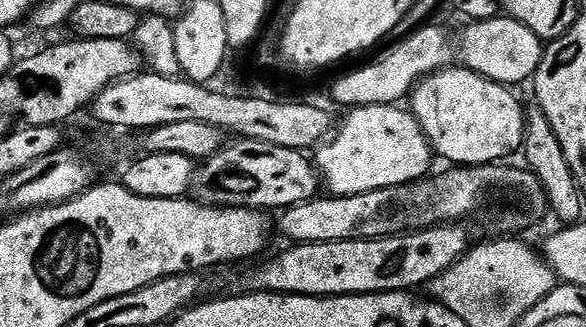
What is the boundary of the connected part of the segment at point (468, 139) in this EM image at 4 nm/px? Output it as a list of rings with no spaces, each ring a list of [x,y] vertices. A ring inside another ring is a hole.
[[[444,68],[438,70],[436,74],[430,74],[428,78],[423,79],[418,86],[415,87],[413,93],[409,98],[409,109],[414,114],[415,119],[421,124],[421,128],[425,132],[427,141],[431,143],[432,151],[436,155],[439,154],[443,158],[448,158],[451,164],[458,164],[459,166],[485,166],[488,164],[499,164],[507,158],[511,153],[518,151],[523,145],[523,127],[525,125],[525,106],[522,106],[517,99],[514,98],[512,91],[506,86],[499,85],[498,82],[491,82],[488,78],[483,78],[480,74],[475,74],[472,70],[466,68]]]

